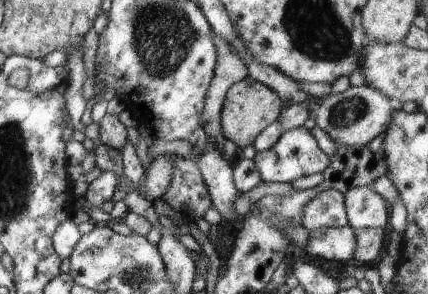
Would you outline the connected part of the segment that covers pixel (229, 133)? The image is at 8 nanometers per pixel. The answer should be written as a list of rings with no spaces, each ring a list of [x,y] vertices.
[[[246,77],[233,84],[227,92],[220,115],[224,139],[233,141],[241,148],[251,145],[263,130],[278,120],[283,109],[282,101],[272,89]]]

